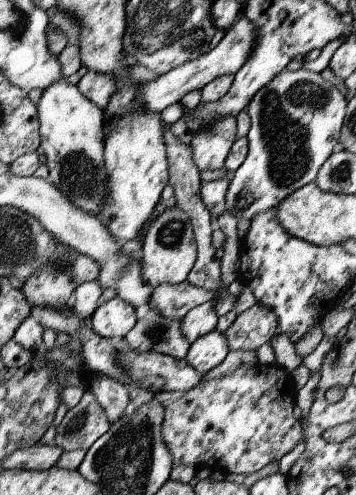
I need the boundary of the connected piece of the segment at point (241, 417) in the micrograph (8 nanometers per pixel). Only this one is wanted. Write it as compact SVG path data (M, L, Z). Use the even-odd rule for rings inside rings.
M257 362L250 368L237 368L232 374L213 378L209 382L199 384L189 391L162 391L151 393L146 389L136 387L135 384L127 386L130 395L127 414L134 409L149 403L150 400L158 401L164 409L164 420L161 426L161 435L165 446L172 455L172 466L191 466L195 470L210 469L219 474L223 470L225 474L249 475L261 470L273 461L280 460L291 452L303 438L301 420L293 415L296 407L298 391L295 390L293 380L289 372L281 366L261 366Z

